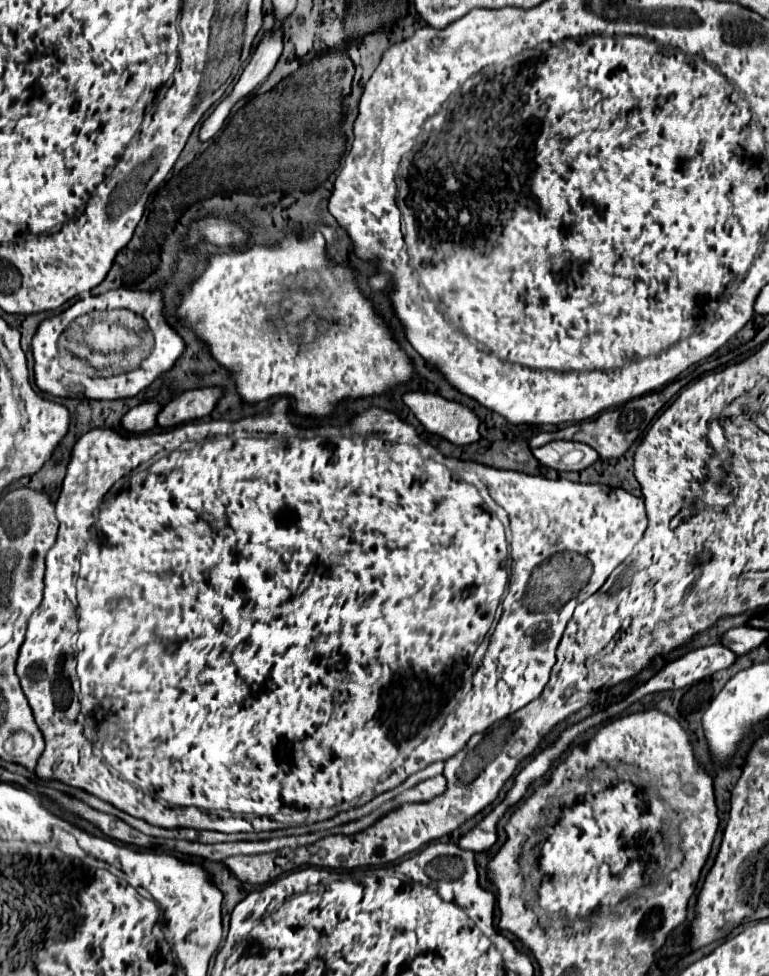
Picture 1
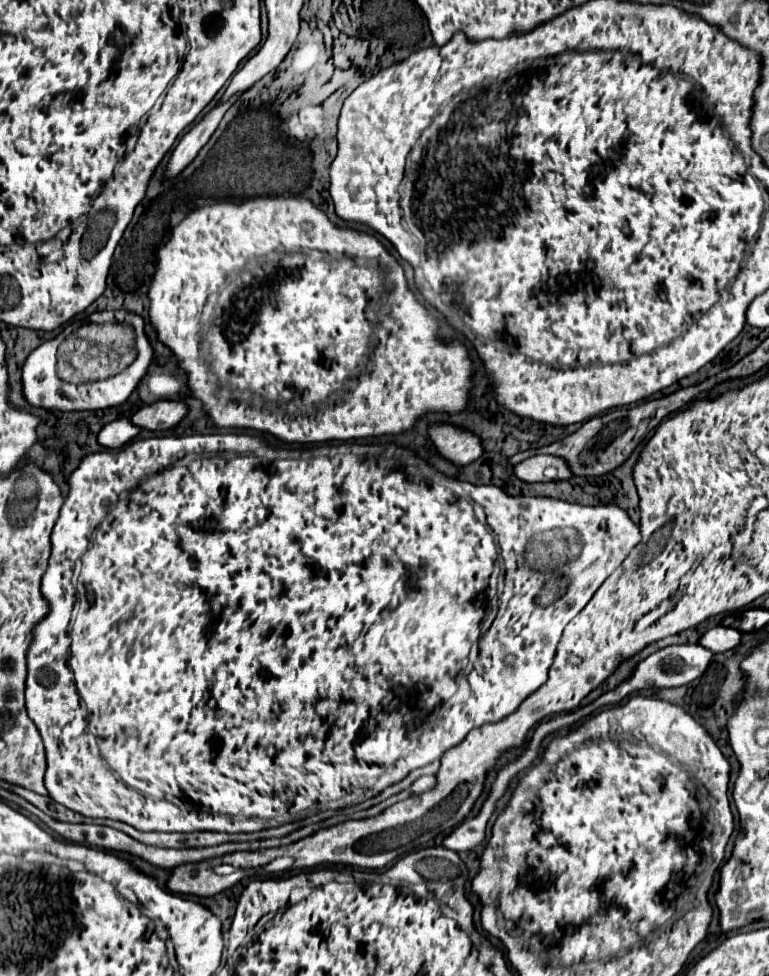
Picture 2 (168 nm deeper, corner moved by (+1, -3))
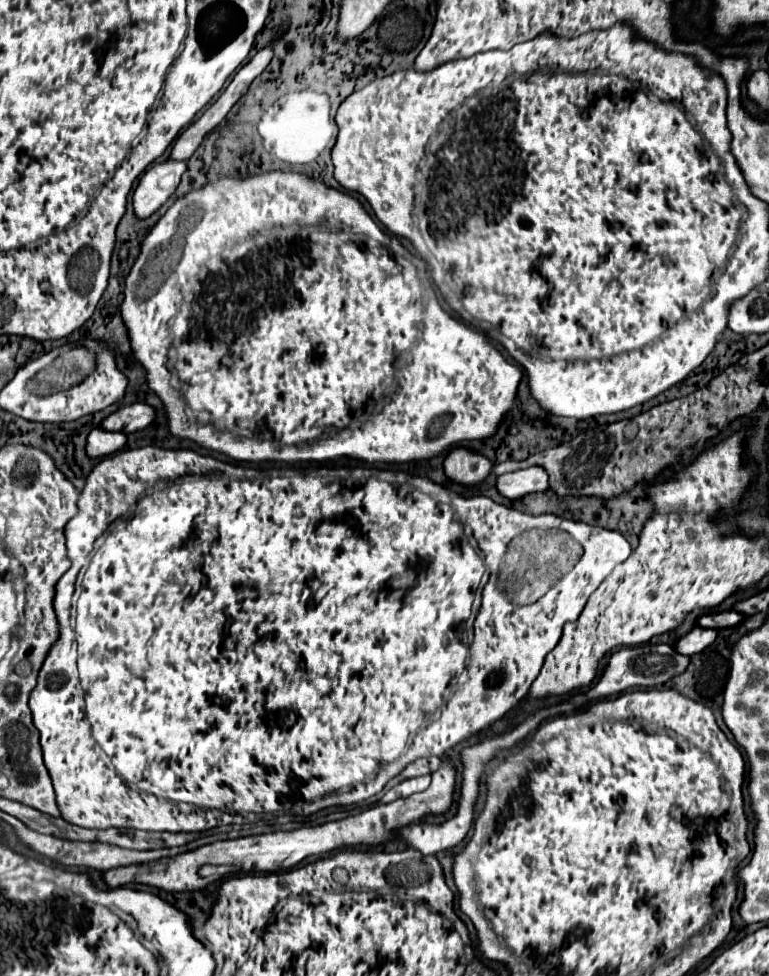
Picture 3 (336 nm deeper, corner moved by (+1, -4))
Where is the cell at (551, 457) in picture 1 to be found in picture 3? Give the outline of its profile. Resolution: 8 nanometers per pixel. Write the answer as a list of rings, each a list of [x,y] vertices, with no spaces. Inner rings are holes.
[[[527,467],[497,477],[497,489],[507,499],[521,499],[533,491],[549,489],[549,475],[543,467]]]

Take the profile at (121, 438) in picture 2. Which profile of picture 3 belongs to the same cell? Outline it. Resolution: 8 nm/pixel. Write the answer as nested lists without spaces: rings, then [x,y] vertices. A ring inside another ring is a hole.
[[[101,427],[93,429],[87,437],[87,455],[89,457],[107,457],[121,451],[127,443],[127,435],[121,431],[105,431]]]

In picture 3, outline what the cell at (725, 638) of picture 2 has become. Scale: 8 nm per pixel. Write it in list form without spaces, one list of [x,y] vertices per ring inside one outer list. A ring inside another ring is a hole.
[[[695,627],[691,633],[683,635],[675,649],[683,655],[695,655],[701,653],[703,649],[707,649],[709,645],[713,645],[717,639],[717,629],[703,629],[703,627]]]

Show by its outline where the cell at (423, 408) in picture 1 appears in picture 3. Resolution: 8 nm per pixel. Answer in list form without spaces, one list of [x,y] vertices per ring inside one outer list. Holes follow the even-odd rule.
[[[455,447],[447,453],[443,467],[449,479],[463,485],[475,485],[489,475],[493,465],[485,455],[479,455],[469,447]]]

